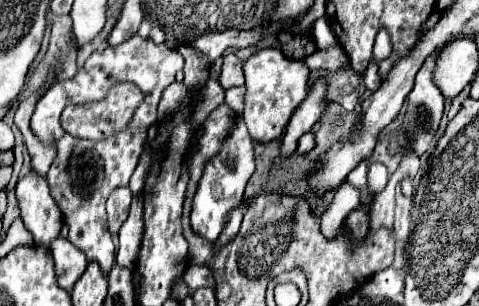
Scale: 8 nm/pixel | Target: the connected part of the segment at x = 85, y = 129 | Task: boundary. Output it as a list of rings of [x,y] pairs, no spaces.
[[[118,83],[108,91],[106,99],[102,99],[102,101],[92,101],[92,103],[84,103],[84,105],[68,105],[62,113],[62,127],[74,137],[98,141],[98,139],[104,139],[104,137],[124,129],[130,123],[134,109],[140,105],[140,101],[142,101],[142,93],[138,91],[138,87],[134,87],[132,83]]]

